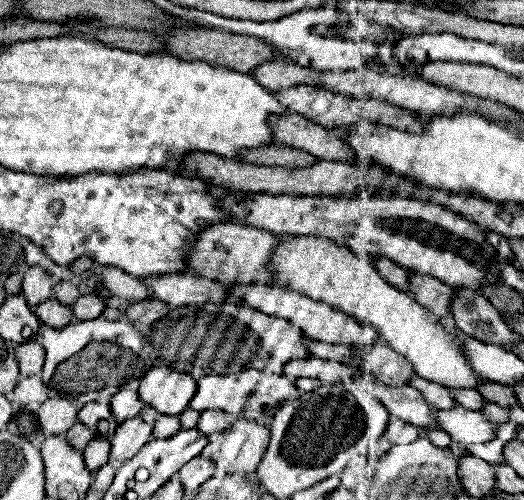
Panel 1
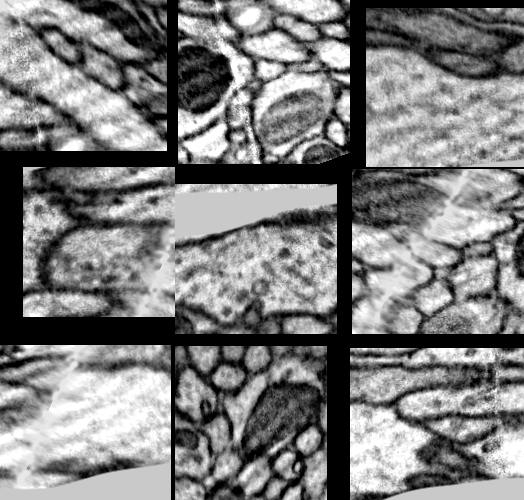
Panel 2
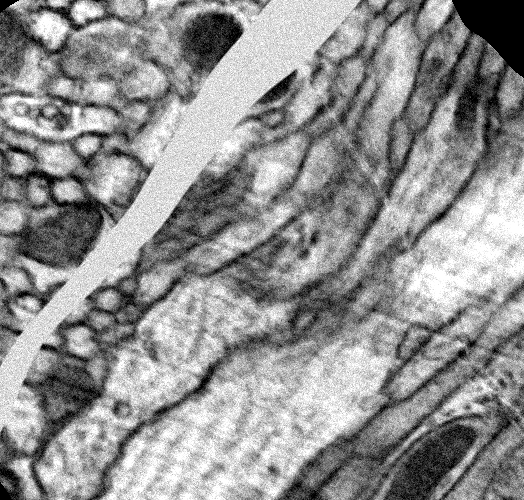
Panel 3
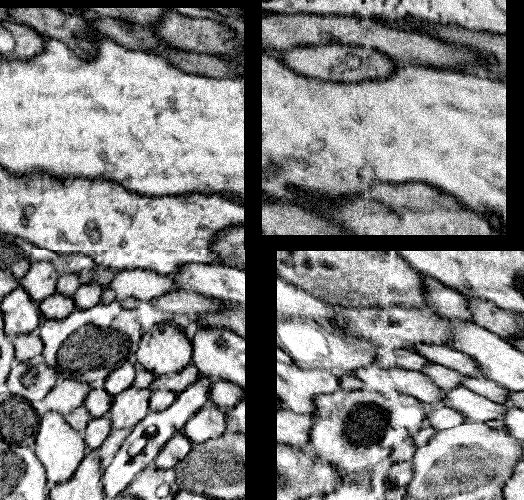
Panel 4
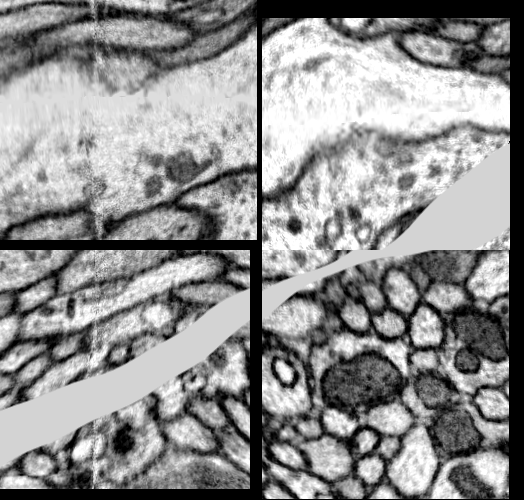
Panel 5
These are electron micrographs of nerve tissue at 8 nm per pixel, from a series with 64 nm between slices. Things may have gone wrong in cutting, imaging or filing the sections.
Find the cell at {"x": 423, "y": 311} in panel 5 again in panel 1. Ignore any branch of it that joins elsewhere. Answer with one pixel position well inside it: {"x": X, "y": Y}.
{"x": 9, "y": 322}

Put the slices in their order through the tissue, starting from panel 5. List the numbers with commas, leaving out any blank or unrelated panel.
5, 4, 3, 2, 1

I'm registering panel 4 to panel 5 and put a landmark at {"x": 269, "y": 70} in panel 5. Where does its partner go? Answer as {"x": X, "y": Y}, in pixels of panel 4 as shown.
{"x": 167, "y": 90}

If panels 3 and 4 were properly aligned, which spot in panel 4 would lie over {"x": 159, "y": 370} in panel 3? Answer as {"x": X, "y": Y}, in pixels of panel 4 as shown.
{"x": 83, "y": 219}

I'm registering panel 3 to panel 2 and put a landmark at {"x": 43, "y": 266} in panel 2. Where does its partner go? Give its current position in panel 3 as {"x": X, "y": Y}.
{"x": 234, "y": 290}

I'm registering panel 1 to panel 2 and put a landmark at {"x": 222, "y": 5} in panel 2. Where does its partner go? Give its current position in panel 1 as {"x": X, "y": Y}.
{"x": 373, "y": 356}

